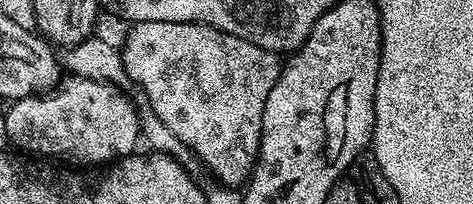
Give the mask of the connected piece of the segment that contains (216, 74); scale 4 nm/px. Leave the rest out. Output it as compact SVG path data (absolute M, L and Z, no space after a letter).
M136 21L130 26L127 33L127 42L121 45L125 71L131 80L145 95L152 105L156 117L165 123L166 127L183 144L184 150L192 151L199 156L199 161L220 181L223 187L246 186L259 156L259 144L261 143L261 131L263 130L263 116L265 115L265 99L269 99L269 91L273 91L273 83L277 83L281 68L281 57L278 53L272 53L270 49L262 49L237 35L222 33L212 25L200 25L198 21Z

